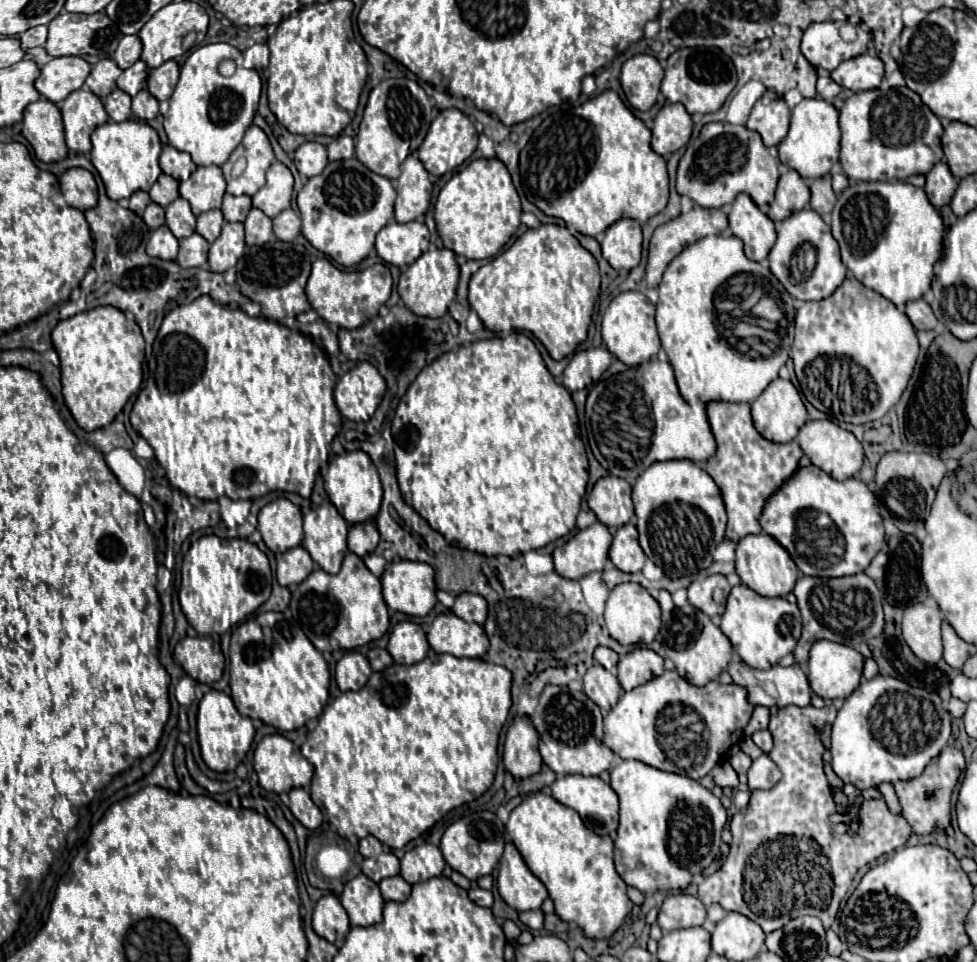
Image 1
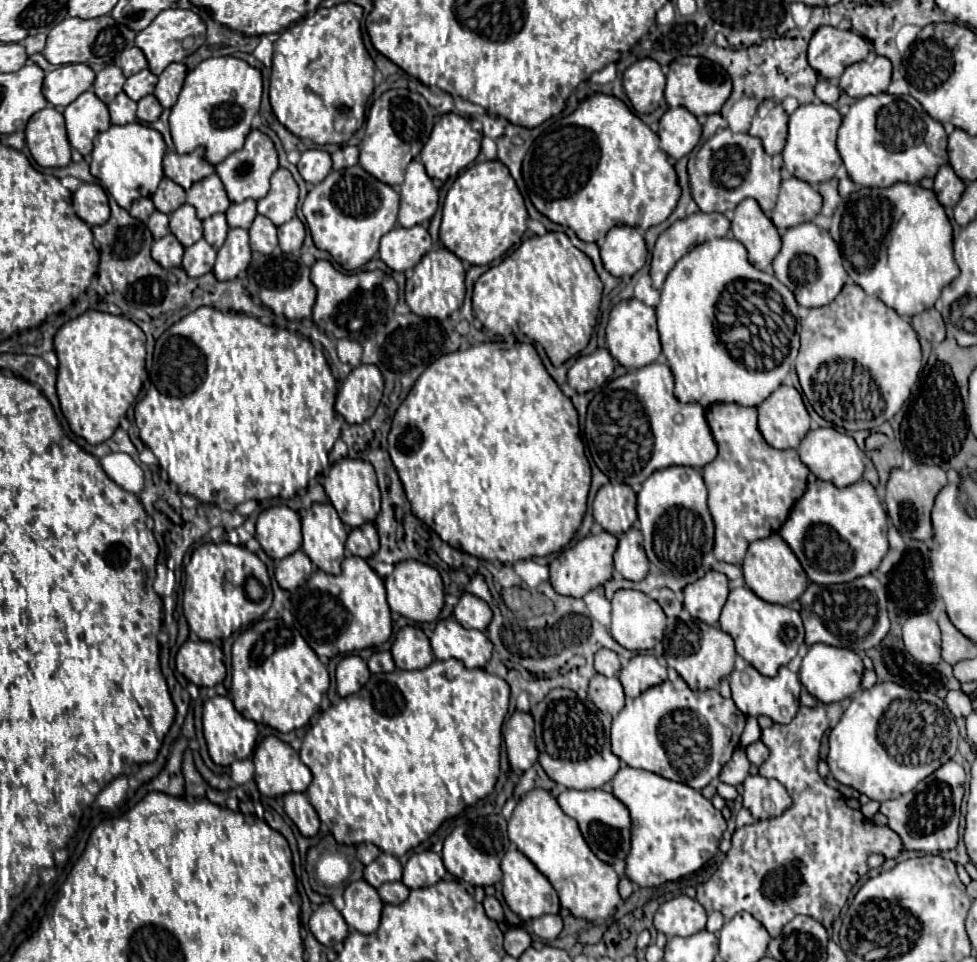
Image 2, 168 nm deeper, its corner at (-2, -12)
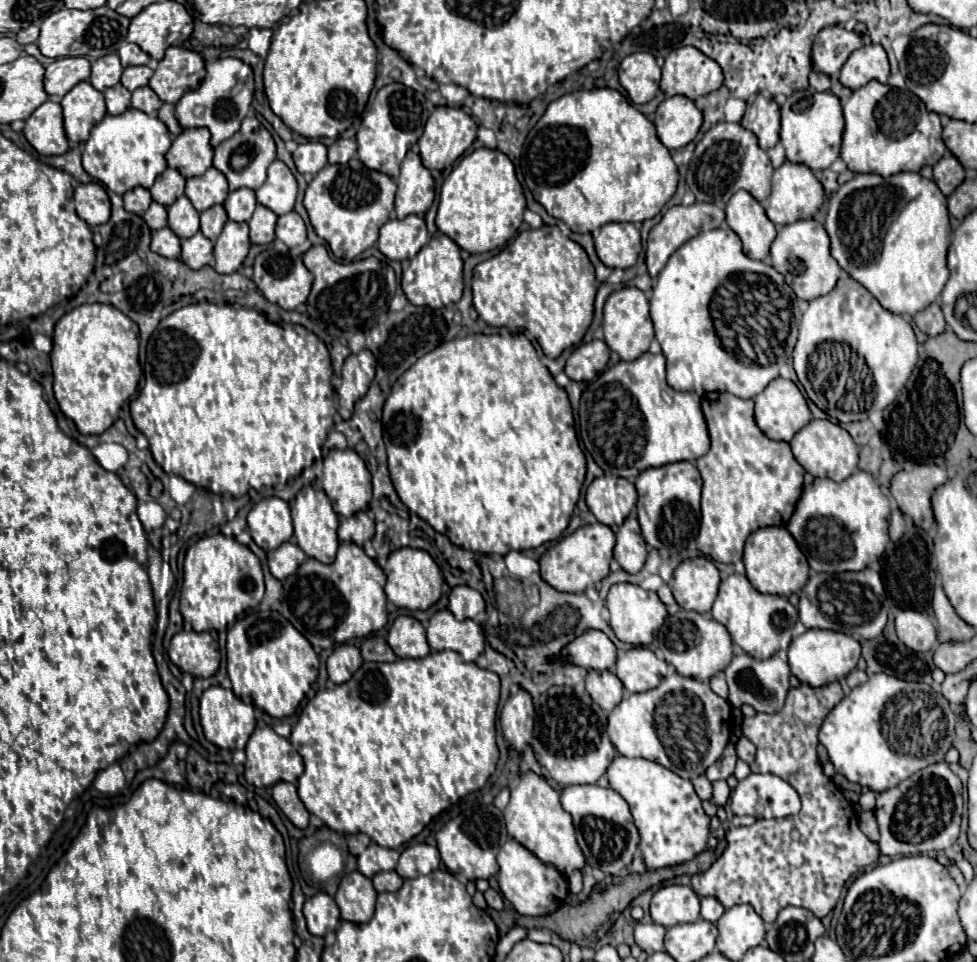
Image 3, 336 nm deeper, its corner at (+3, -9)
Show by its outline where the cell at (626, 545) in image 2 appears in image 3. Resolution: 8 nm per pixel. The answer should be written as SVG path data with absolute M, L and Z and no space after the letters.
M630 515L616 533L616 547L614 547L614 559L620 563L620 567L628 573L638 573L646 561L648 549L646 541L642 539L640 525L636 515Z

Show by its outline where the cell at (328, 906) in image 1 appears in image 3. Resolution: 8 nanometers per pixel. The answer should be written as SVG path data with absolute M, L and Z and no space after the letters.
M324 891L306 899L304 917L308 923L308 931L318 937L324 937L328 931L336 931L340 923L340 911L336 907L336 901Z

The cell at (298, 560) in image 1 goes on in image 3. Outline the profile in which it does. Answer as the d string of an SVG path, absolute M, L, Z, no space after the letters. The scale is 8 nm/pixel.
M290 539L282 543L278 549L268 553L268 567L276 579L284 579L292 575L300 567L300 563L304 563L304 559L306 559L306 553L298 547L296 541Z

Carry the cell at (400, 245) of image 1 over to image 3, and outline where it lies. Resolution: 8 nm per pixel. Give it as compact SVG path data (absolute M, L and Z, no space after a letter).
M408 215L406 219L390 219L380 229L378 249L394 261L412 259L420 247L428 243L428 229L422 215Z

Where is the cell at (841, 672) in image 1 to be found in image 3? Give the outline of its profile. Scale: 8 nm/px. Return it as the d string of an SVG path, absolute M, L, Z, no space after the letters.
M806 629L802 635L794 637L788 647L788 665L792 673L802 683L812 683L812 687L820 687L820 683L832 683L846 677L860 659L860 643L852 635L844 635L840 631L828 629Z

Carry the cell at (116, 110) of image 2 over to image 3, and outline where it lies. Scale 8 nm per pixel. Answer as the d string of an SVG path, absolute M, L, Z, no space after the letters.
M118 83L114 87L108 87L104 91L104 97L106 97L106 107L108 107L108 113L110 115L120 115L120 111L126 111L130 107L130 91Z

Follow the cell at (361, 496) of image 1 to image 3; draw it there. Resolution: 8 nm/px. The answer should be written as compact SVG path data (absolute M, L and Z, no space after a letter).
M330 449L330 453L324 457L324 475L322 475L324 491L334 507L334 511L340 517L354 515L356 511L368 509L368 503L372 499L372 483L370 483L370 471L366 469L366 463L358 457L354 449Z

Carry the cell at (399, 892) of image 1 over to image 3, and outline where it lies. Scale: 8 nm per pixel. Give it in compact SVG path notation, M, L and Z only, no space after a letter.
M386 871L386 873L376 873L372 877L372 883L374 883L374 889L378 893L382 893L382 891L398 891L402 887L402 877L396 871Z

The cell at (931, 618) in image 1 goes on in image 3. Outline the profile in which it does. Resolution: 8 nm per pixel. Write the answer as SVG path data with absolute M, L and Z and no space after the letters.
M903 609L896 615L896 635L912 651L930 651L936 643L932 619L916 609Z

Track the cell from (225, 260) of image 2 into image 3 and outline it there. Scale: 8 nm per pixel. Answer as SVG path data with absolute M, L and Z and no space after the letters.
M228 221L224 225L224 231L214 243L214 257L216 257L214 269L220 273L238 271L248 255L248 249L250 249L248 223Z

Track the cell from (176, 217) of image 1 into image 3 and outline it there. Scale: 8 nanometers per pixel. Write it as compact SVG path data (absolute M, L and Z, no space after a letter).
M182 195L168 207L168 225L170 229L180 237L192 237L196 231L200 231L200 217L198 211L194 209L192 201Z

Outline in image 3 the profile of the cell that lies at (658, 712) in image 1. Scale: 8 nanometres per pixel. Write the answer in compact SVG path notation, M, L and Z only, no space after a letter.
M668 675L660 687L624 695L608 715L608 735L624 757L642 757L656 761L682 779L702 775L730 741L732 707L718 697L708 683L684 675Z

